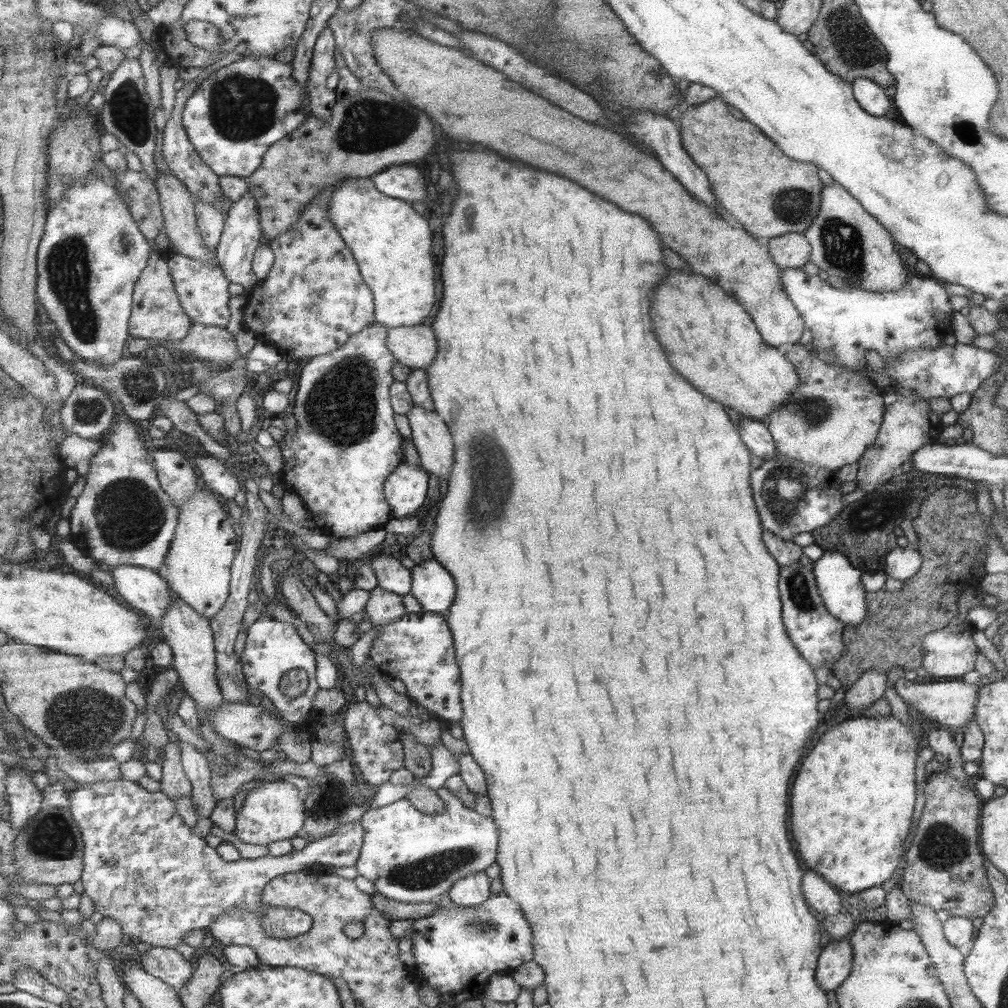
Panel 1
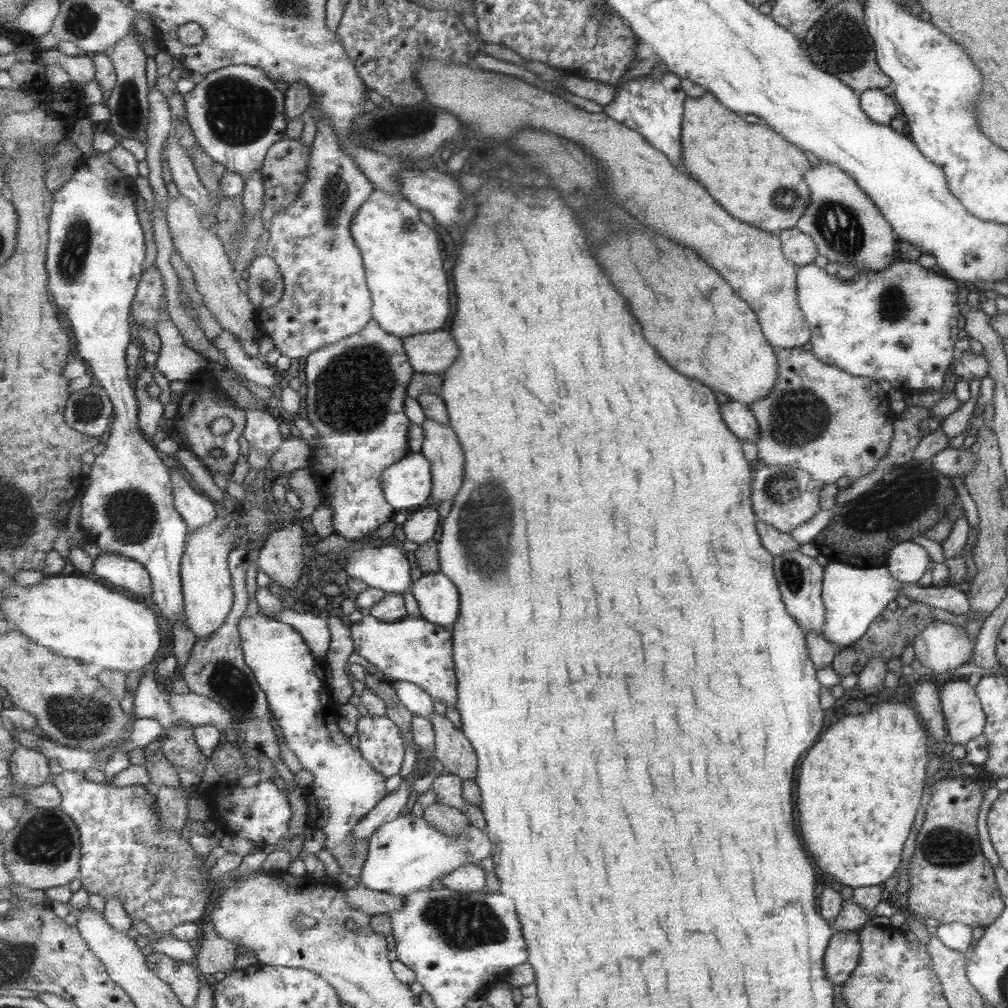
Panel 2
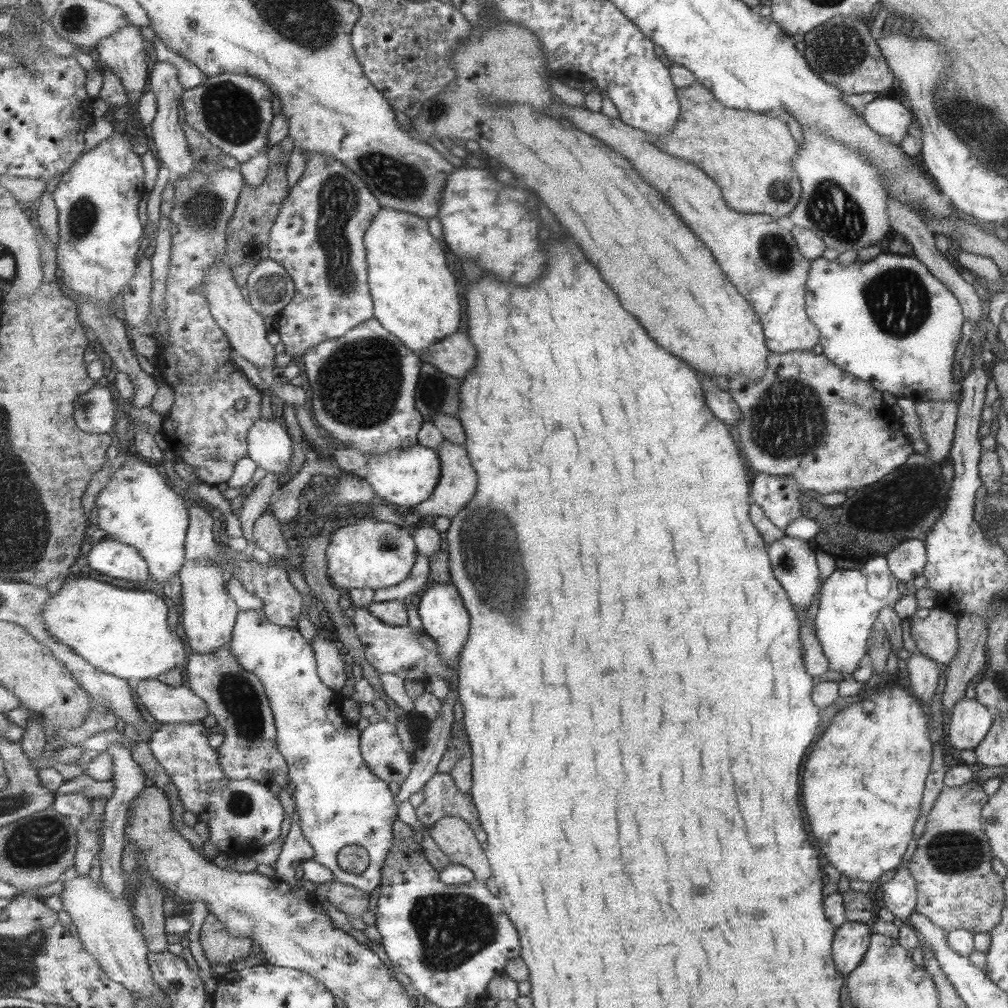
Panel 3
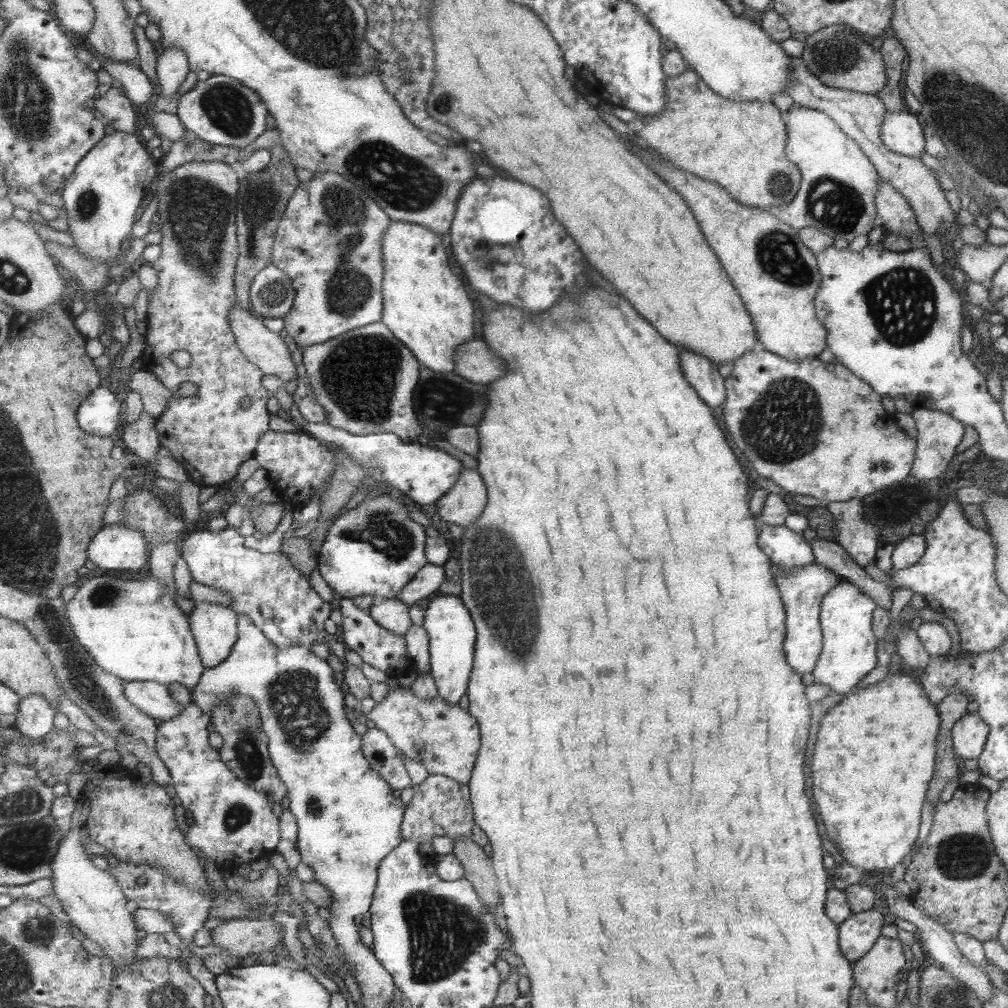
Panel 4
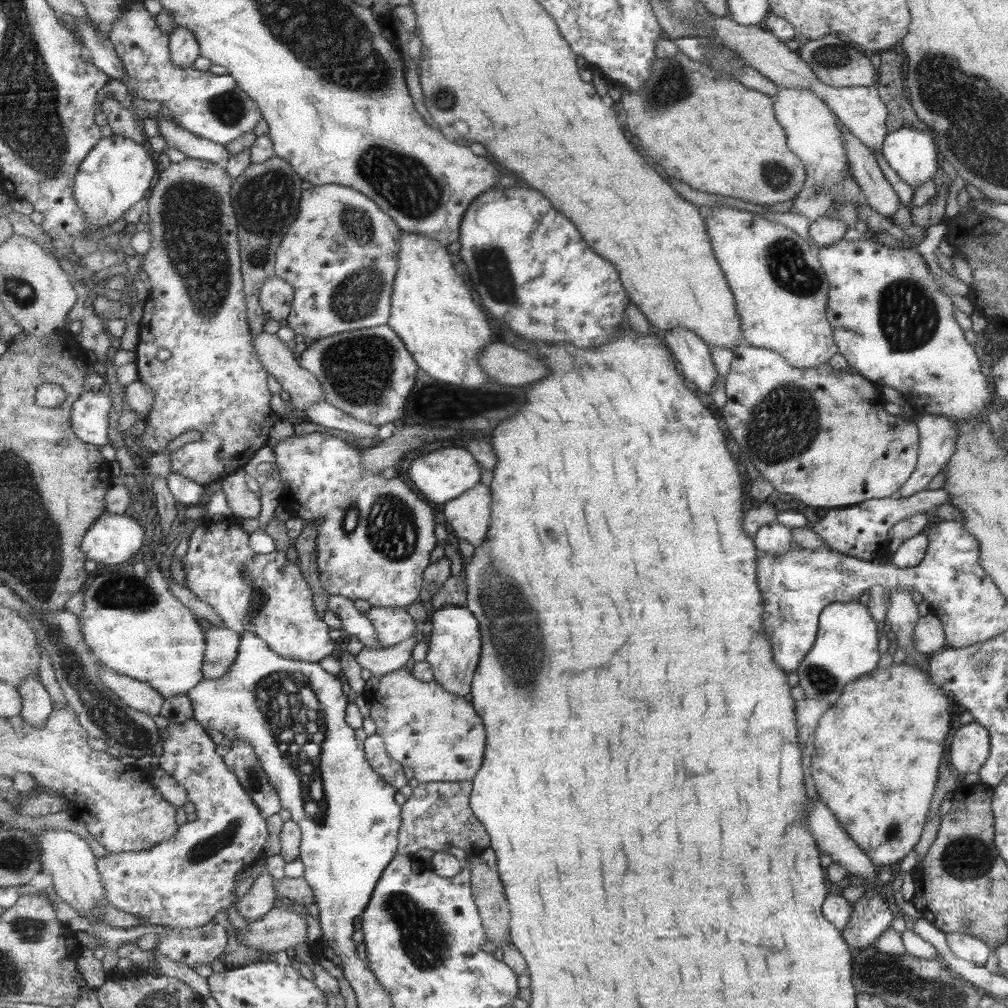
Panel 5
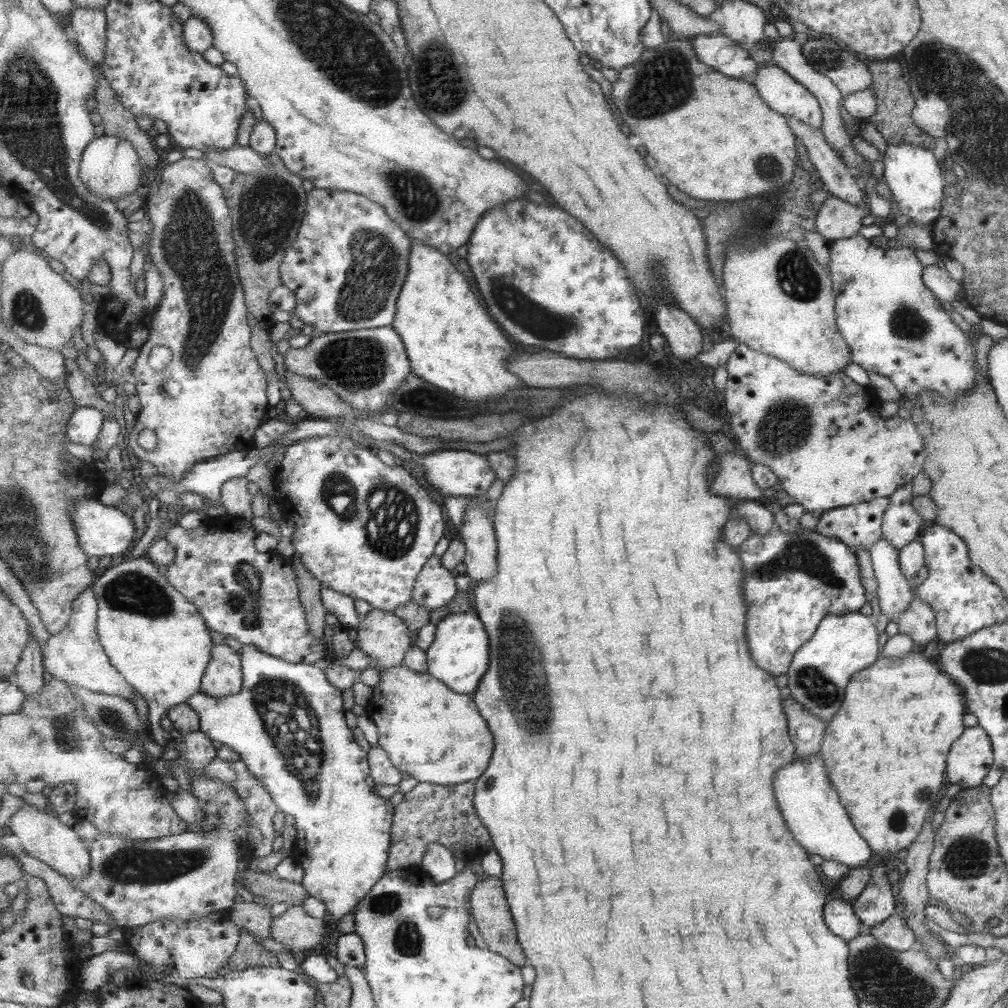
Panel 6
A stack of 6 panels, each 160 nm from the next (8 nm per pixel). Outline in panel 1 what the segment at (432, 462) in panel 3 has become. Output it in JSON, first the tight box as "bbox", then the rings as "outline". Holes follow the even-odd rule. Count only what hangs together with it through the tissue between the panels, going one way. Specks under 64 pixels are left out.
{"bbox":[384,462,430,518],"outline":[[[403,462],[388,478],[384,491],[395,518],[411,516],[426,503],[430,490],[428,474],[423,468]]]}

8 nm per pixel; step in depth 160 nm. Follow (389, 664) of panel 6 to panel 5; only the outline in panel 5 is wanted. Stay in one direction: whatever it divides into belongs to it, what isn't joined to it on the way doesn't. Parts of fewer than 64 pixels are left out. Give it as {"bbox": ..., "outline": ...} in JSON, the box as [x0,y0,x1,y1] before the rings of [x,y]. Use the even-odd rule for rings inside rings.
{"bbox":[367,607,417,647],"outline":[[[371,607],[367,612],[378,632],[382,647],[409,640],[417,630],[416,618],[405,607]]]}

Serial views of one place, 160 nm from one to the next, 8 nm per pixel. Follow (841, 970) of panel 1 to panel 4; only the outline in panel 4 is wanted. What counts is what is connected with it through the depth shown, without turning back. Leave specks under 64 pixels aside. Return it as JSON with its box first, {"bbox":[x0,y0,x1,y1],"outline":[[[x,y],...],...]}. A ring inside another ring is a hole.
{"bbox":[839,911,883,964],"outline":[[[877,911],[851,913],[839,924],[840,953],[852,964],[859,961],[876,942],[883,920]]]}

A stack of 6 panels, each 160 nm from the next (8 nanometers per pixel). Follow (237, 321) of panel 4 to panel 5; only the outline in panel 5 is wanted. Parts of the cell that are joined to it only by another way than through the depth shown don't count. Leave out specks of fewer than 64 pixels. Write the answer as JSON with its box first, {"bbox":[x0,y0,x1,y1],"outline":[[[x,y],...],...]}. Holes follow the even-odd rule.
{"bbox":[253,331,325,411],"outline":[[[269,331],[257,333],[254,336],[253,344],[257,351],[257,357],[261,359],[261,364],[268,371],[269,376],[275,377],[291,396],[290,408],[305,411],[316,402],[325,401],[324,387],[321,381],[316,377],[316,374],[300,366],[300,362],[296,362],[297,358],[295,358],[290,344],[283,342],[283,339],[278,338],[275,334],[269,334]]]}

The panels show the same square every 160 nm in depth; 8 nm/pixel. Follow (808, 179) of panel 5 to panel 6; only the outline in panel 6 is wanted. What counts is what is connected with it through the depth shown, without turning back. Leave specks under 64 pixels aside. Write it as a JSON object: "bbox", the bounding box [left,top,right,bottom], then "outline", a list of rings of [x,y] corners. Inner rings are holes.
{"bbox":[751,62,823,129],"outline":[[[772,62],[757,64],[756,77],[751,81],[758,90],[763,101],[785,118],[792,116],[799,122],[804,122],[811,128],[821,129],[823,114],[816,97],[804,86],[801,86],[792,76],[785,74],[784,70],[775,66]]]}

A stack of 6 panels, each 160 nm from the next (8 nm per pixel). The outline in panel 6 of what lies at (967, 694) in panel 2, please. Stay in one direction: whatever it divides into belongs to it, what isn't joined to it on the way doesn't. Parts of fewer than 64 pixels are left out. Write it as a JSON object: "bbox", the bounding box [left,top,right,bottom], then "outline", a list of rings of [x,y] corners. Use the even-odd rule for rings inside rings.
{"bbox":[947,726,992,789],"outline":[[[979,726],[965,728],[957,741],[952,743],[952,749],[949,750],[947,780],[951,784],[958,784],[961,789],[976,787],[981,785],[981,780],[992,768],[992,745],[987,732]]]}

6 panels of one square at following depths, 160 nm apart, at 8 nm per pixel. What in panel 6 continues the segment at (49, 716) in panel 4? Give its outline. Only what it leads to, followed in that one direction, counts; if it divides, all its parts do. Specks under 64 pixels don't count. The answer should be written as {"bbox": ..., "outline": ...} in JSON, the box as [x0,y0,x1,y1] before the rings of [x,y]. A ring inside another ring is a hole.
{"bbox":[13,638,48,696],"outline":[[[30,638],[28,648],[25,649],[21,662],[17,665],[17,672],[13,676],[16,685],[21,687],[25,695],[33,696],[43,693],[48,681],[44,663],[44,651],[39,642]]]}

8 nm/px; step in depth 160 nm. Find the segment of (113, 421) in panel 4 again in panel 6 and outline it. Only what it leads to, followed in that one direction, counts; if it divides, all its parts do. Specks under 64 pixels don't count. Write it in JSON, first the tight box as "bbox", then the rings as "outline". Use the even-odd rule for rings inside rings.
{"bbox":[68,407,105,445],"outline":[[[76,407],[68,422],[68,437],[77,444],[95,445],[105,421],[105,414],[97,408]]]}

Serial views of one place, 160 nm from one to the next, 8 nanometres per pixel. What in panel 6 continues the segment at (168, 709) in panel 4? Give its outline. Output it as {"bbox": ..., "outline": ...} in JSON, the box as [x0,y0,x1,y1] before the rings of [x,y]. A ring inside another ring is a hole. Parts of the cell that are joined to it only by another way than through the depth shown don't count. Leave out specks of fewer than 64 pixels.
{"bbox":[44,587,140,701],"outline":[[[89,587],[76,598],[68,626],[61,632],[51,635],[46,641],[44,663],[47,675],[61,679],[69,686],[76,684],[97,694],[122,696],[127,701],[133,701],[133,696],[140,693],[135,690],[135,686],[127,682],[107,656],[98,635],[98,612],[99,605],[95,591]]]}

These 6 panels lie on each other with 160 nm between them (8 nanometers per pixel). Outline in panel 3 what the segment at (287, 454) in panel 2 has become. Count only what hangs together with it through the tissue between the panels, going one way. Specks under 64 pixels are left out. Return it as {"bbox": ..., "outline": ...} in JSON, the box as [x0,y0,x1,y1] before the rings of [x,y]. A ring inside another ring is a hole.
{"bbox":[236,473,282,547],"outline":[[[267,473],[266,478],[259,481],[255,491],[246,494],[241,499],[236,515],[241,522],[243,536],[248,540],[249,547],[256,544],[254,528],[256,522],[264,514],[265,508],[271,502],[273,496],[279,489],[282,489],[281,483],[277,479],[277,474]]]}

